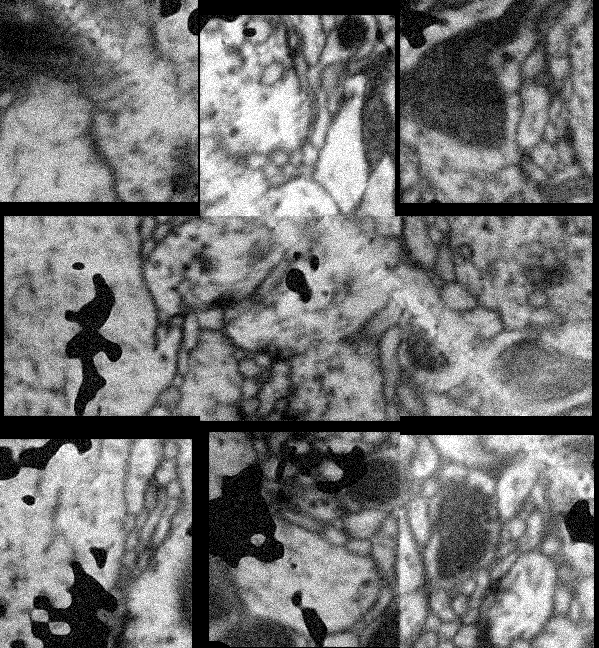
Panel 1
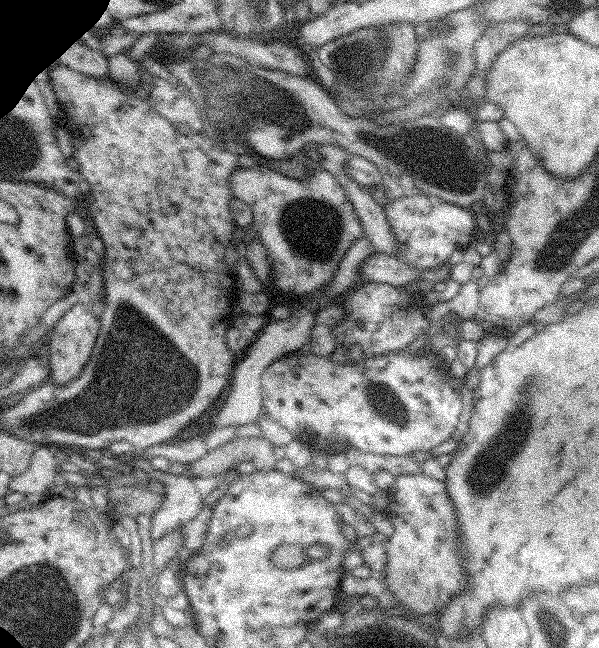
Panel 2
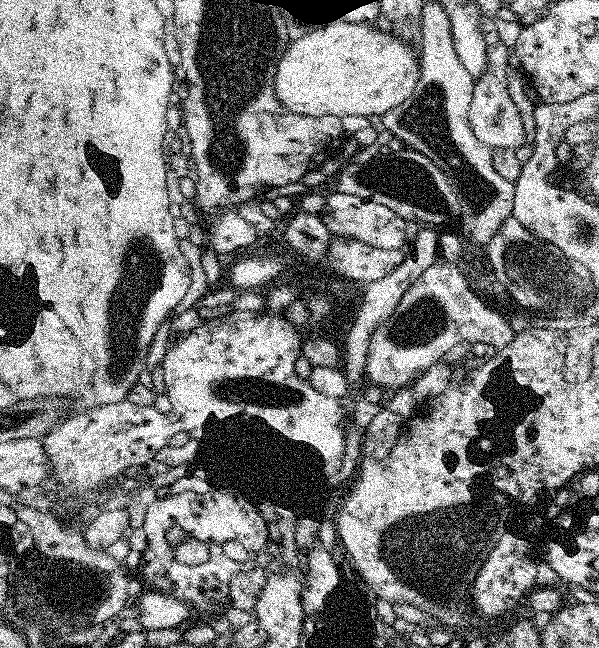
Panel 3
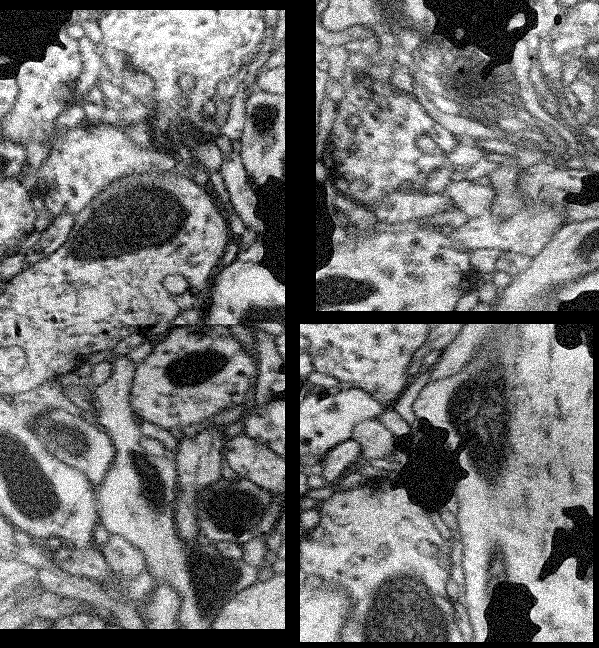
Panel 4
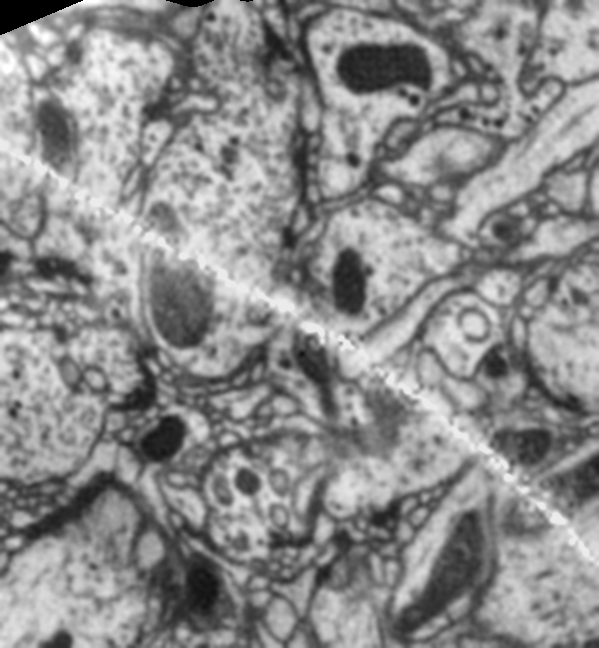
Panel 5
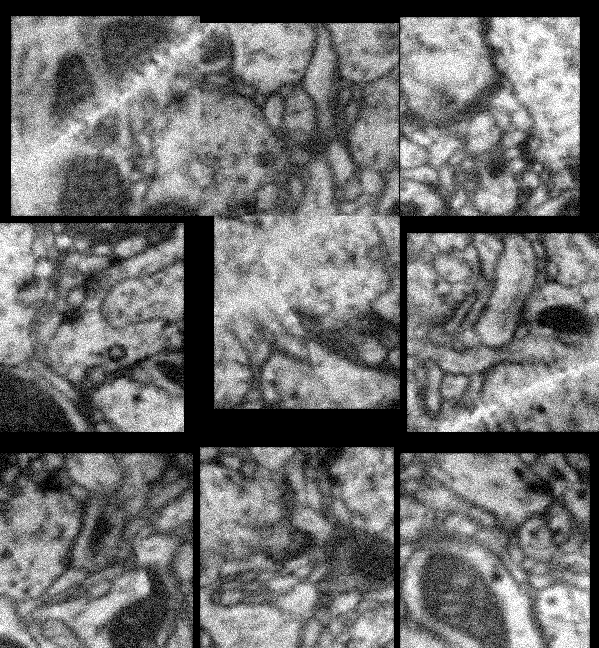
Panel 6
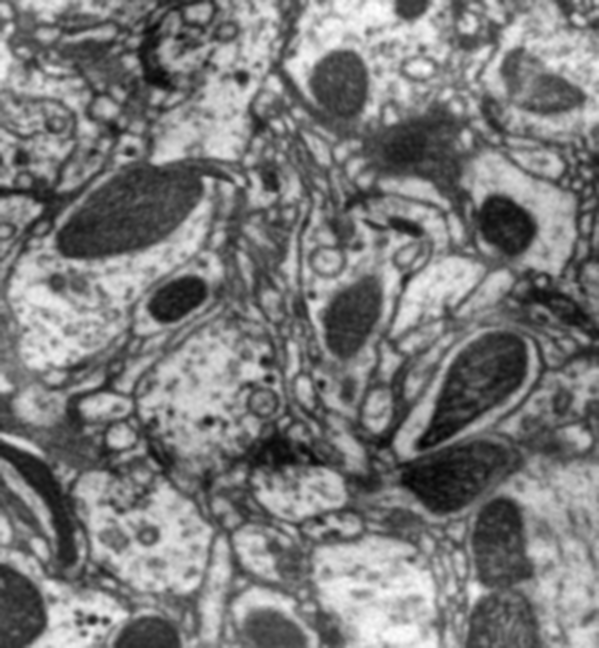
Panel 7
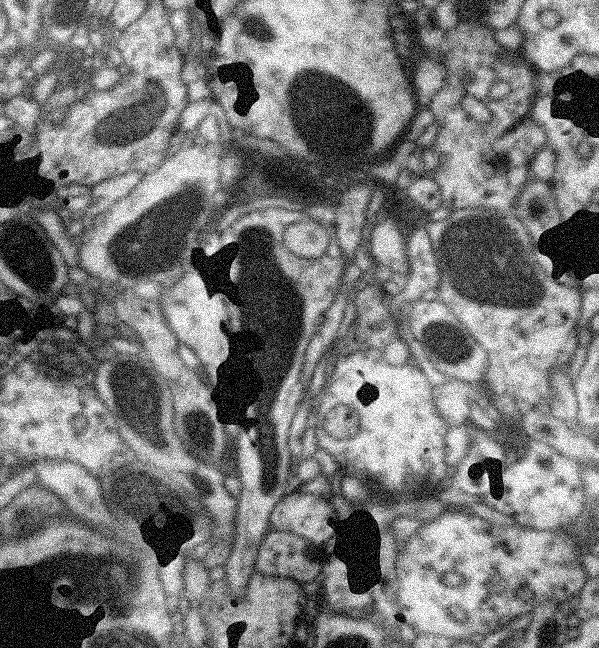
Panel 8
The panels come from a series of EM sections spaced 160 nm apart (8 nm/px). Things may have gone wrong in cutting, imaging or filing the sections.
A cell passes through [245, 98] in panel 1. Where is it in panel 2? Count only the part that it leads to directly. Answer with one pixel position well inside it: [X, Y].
[236, 599]

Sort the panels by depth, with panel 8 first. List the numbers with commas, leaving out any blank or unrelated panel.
8, 7, 6, 5, 4, 3, 2, 1

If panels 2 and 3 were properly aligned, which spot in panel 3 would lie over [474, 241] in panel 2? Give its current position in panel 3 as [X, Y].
[307, 205]

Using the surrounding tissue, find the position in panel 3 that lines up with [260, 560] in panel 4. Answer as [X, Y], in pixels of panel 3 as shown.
[378, 127]

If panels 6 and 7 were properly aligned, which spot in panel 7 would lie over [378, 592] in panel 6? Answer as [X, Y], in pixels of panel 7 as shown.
[420, 160]

